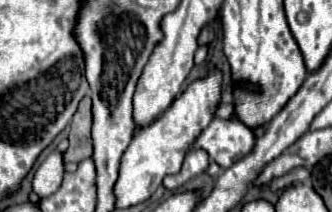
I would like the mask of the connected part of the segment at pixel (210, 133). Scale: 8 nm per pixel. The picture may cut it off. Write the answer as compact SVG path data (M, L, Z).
M214 118L210 126L200 132L194 146L206 150L210 158L216 160L222 170L226 170L254 150L256 136L238 120Z

